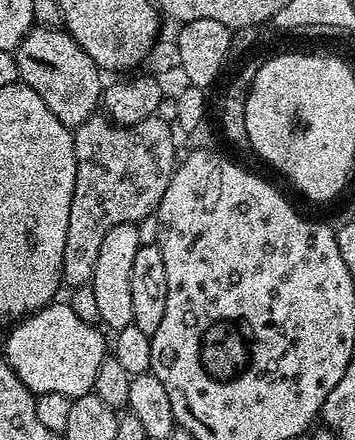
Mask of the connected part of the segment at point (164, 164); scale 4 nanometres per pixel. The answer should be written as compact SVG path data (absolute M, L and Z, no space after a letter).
M94 113L84 124L73 131L76 156L76 184L72 192L72 208L68 212L68 232L64 236L62 257L62 282L70 288L89 286L96 264L96 252L108 236L108 228L116 224L138 223L157 211L160 200L174 175L174 134L171 123L158 117L145 118L131 126L115 126L101 113Z

